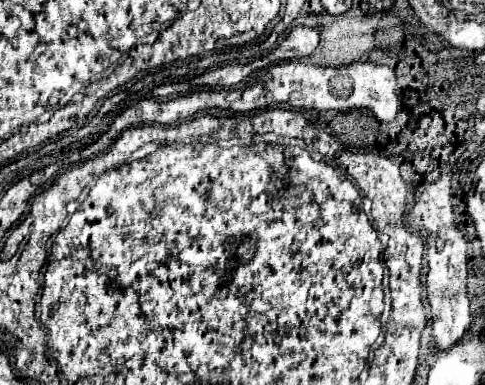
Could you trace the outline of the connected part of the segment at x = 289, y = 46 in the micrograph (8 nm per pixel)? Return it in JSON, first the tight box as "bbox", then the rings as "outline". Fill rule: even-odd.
{"bbox":[276,25,318,61],"outline":[[[298,25],[294,27],[288,37],[276,47],[276,61],[286,61],[286,59],[300,59],[312,55],[312,51],[318,47],[318,31],[312,27]]]}

